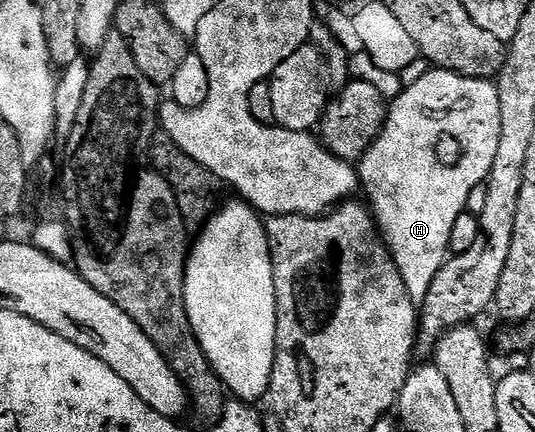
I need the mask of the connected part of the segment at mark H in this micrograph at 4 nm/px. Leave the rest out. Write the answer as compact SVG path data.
M439 68L429 69L429 74L416 78L396 99L391 99L384 115L384 127L372 142L372 147L364 153L363 158L358 162L358 173L363 197L372 211L372 217L376 219L376 228L384 245L392 253L394 264L398 272L402 272L402 284L406 284L406 292L412 301L423 303L426 292L430 292L430 284L434 284L434 276L443 268L450 257L450 228L454 228L454 220L465 213L470 192L474 188L485 185L488 180L488 173L494 164L494 156L498 156L498 140L502 136L502 112L500 111L500 92L495 81L486 78L467 78L461 74L455 74L453 70L442 70Z

